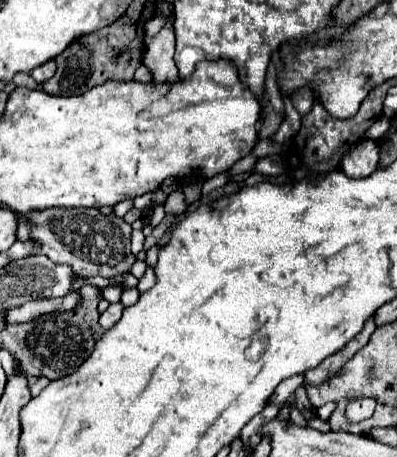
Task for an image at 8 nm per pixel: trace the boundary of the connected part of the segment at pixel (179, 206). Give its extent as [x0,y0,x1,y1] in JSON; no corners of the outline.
[164,191,188,217]

